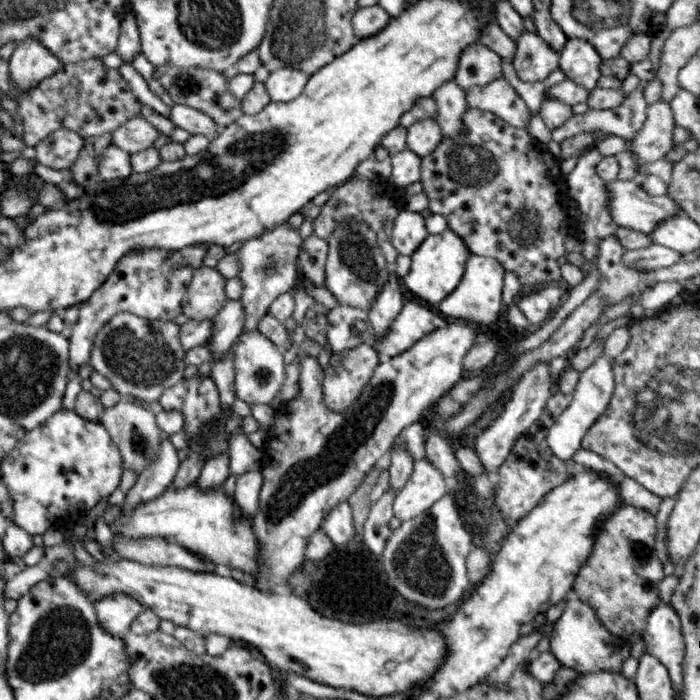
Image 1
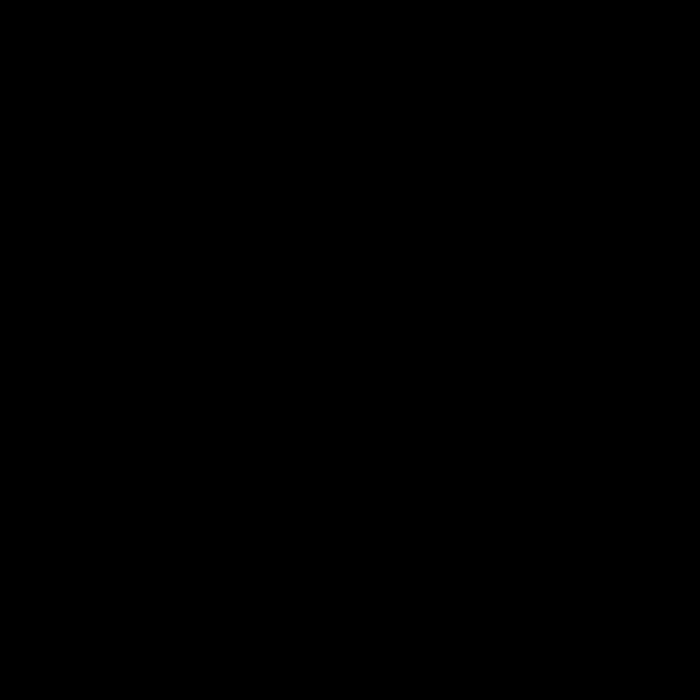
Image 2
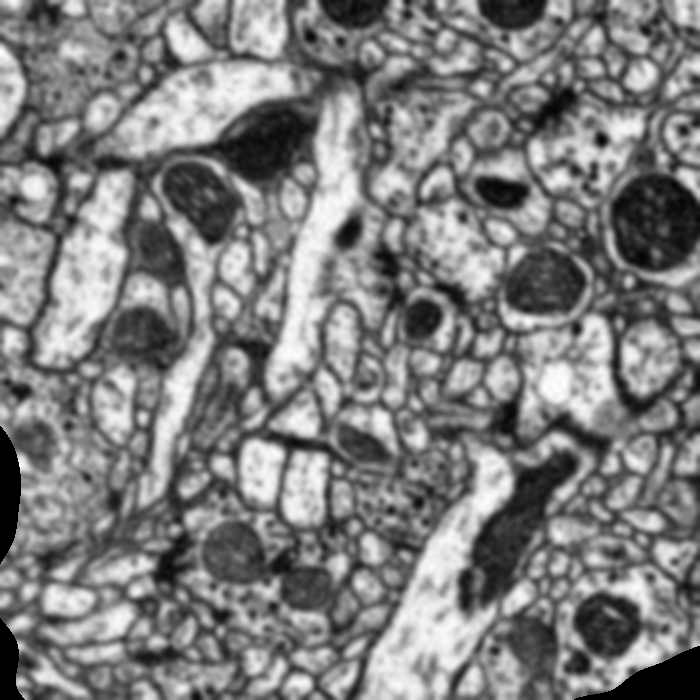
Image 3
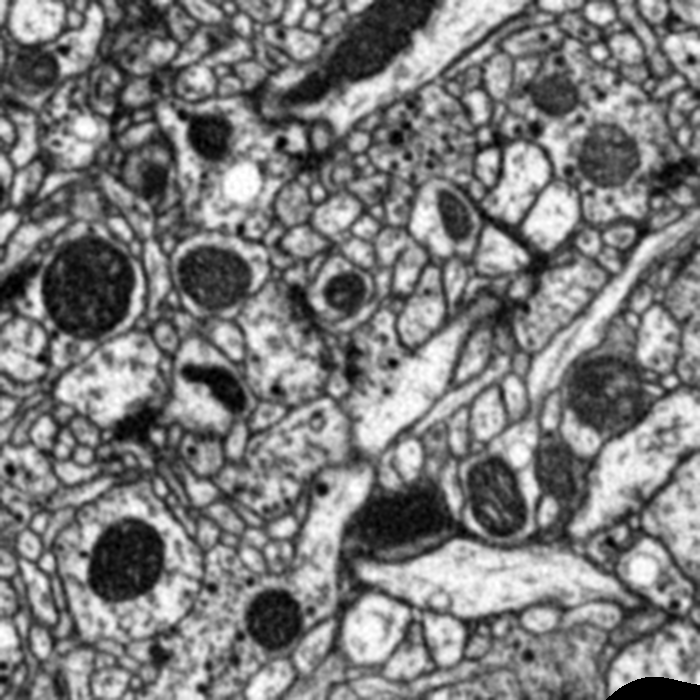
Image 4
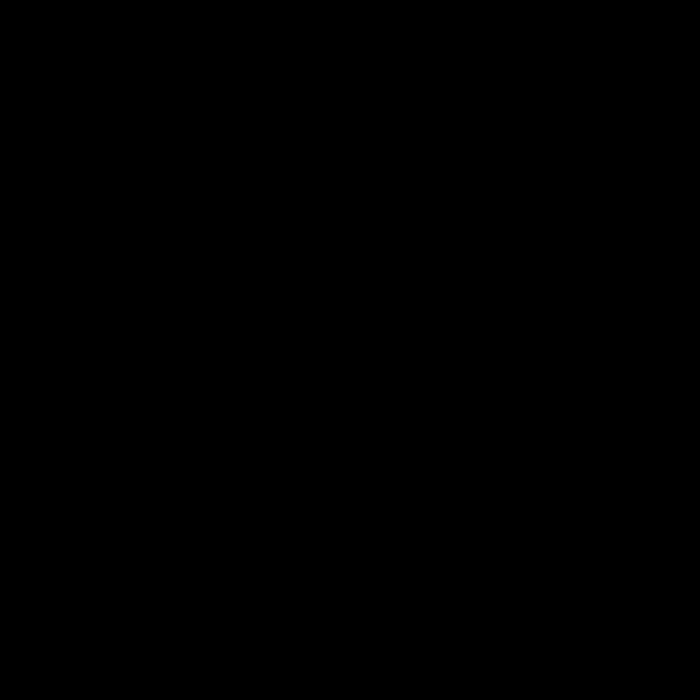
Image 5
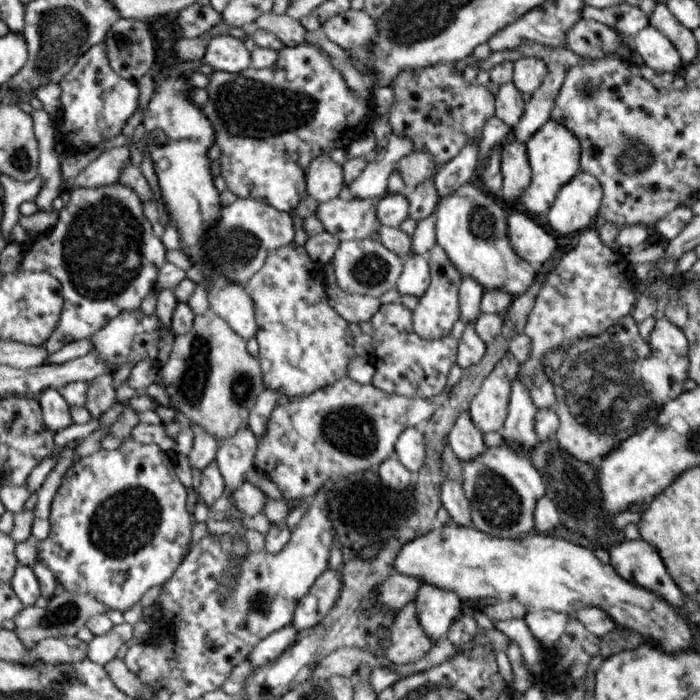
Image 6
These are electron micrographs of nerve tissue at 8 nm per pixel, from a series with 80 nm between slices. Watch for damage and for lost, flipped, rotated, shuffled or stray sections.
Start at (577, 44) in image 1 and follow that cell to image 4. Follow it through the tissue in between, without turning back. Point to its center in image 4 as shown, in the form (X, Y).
(654, 8)

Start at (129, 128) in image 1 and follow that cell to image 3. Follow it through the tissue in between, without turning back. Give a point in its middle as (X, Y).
(624, 495)

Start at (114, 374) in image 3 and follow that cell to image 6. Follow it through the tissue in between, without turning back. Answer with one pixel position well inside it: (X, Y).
(668, 342)

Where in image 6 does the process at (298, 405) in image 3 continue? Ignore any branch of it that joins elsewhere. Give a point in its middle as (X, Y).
(529, 239)

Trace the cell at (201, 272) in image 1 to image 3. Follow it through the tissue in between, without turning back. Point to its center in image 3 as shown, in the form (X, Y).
(501, 378)

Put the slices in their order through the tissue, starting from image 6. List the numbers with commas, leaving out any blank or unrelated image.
6, 4, 3, 1

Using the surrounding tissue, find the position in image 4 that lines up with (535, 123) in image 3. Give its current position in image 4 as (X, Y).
(156, 426)

